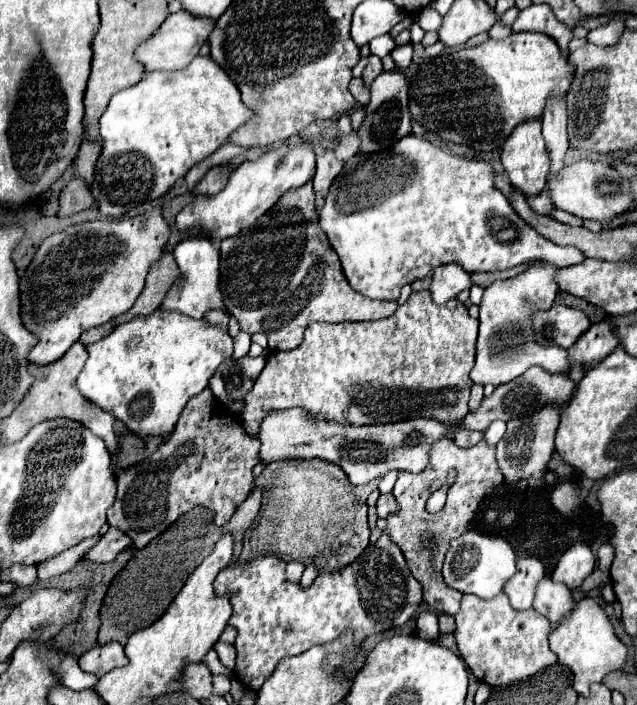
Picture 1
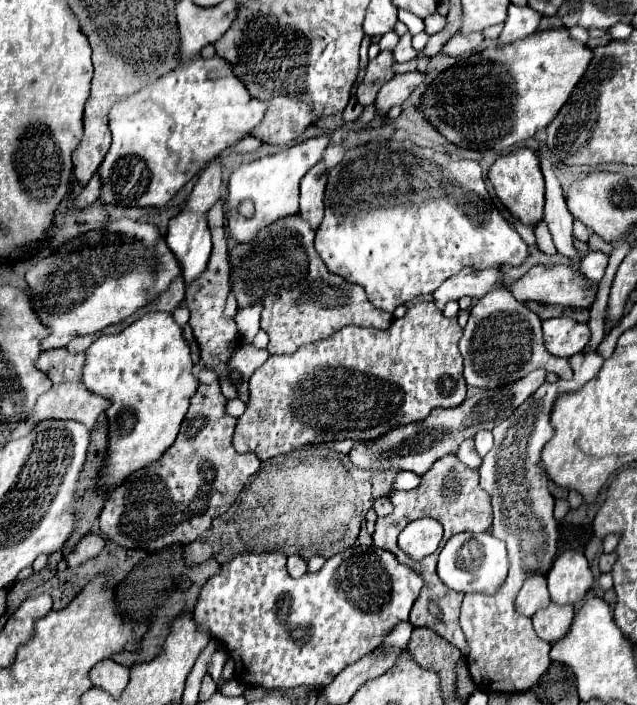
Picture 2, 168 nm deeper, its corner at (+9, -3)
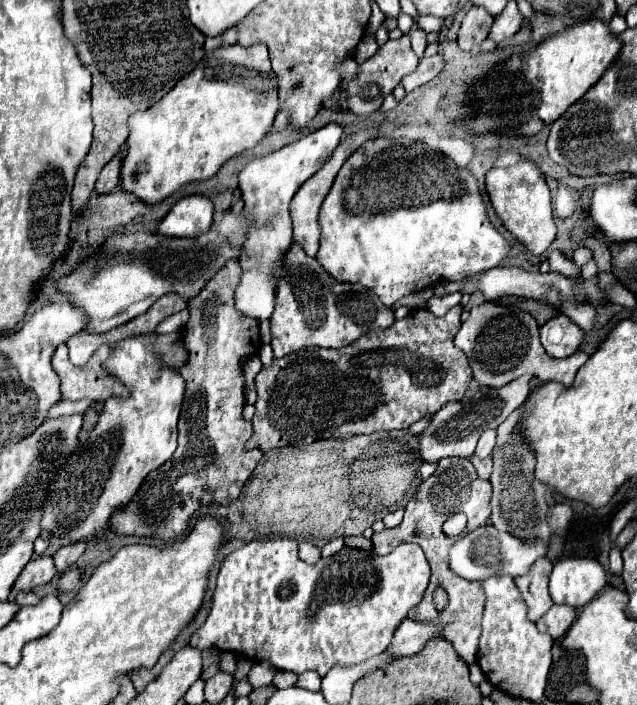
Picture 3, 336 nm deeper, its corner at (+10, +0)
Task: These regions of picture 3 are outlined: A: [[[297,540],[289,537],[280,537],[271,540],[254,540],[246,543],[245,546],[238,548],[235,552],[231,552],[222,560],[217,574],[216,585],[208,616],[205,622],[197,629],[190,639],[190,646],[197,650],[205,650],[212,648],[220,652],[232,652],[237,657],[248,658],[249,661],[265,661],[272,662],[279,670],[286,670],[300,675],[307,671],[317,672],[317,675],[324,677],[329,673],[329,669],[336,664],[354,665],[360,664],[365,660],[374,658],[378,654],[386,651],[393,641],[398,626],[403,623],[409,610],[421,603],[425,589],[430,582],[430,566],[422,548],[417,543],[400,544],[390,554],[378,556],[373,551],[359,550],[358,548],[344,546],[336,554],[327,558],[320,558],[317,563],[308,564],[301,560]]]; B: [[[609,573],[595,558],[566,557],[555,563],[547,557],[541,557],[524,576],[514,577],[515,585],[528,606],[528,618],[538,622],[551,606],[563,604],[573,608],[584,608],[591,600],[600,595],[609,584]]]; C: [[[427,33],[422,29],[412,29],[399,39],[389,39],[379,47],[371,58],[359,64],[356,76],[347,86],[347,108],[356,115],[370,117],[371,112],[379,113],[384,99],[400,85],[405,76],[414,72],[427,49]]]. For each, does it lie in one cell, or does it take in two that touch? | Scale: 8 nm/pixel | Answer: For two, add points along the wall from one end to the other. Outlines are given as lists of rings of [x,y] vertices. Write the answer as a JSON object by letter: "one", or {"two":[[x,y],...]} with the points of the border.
{"A":"one","B":{"two":[[554,563],[549,574],[547,586],[549,595],[554,602]]},"C":{"two":[[410,33],[411,49],[419,57]]}}

